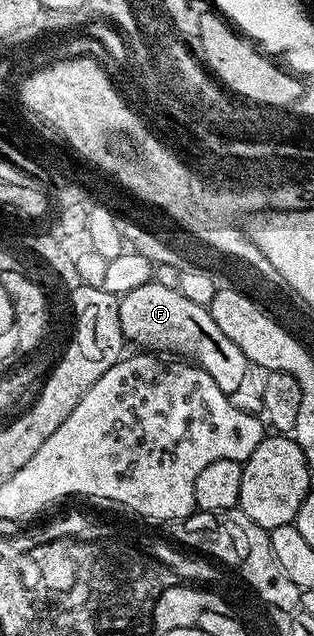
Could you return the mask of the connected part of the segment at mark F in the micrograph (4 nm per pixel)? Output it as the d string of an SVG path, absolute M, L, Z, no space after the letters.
M153 281L121 296L118 316L122 336L127 342L142 345L145 350L175 355L205 369L225 395L235 396L241 387L250 362L240 347L229 340L213 320L207 306L194 303L179 289L165 287Z

